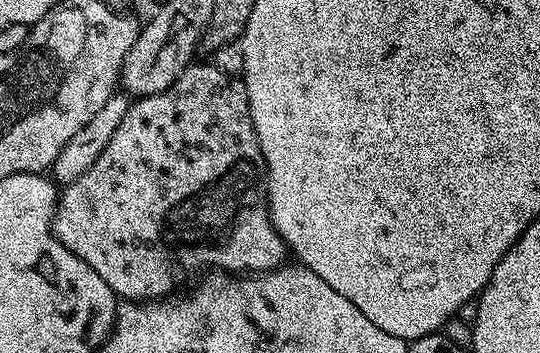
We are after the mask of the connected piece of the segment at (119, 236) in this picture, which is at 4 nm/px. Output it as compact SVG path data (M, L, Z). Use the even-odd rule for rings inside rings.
M192 62L190 67L185 68L181 77L177 77L177 81L173 81L169 89L156 95L136 98L125 113L125 121L117 125L117 133L113 133L109 145L105 145L105 153L101 153L101 157L93 161L93 169L89 169L89 173L82 177L77 177L77 181L66 184L55 205L55 220L51 222L51 230L55 232L57 241L61 241L65 249L81 257L81 261L85 261L89 269L93 269L93 273L97 273L101 281L109 285L112 293L123 301L158 301L170 296L174 292L171 290L181 286L186 279L199 274L202 276L212 269L223 273L274 271L275 268L284 266L286 259L283 258L288 258L289 255L287 244L277 233L267 208L267 166L259 148L257 133L253 129L249 97L242 78L227 75L210 62L199 62Z

